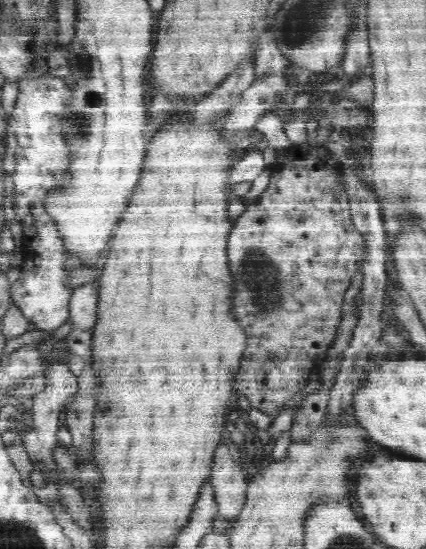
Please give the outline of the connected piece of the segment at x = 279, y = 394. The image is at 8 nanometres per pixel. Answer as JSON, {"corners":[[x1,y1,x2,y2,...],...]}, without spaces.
{"corners":[[301,142,290,145,288,148,280,150,276,156,277,160,268,169,270,171,270,181,263,193,251,204,235,222,233,234,229,236,229,264,233,266,233,274,237,274,237,314,241,314,241,322,245,322,245,332,249,335,247,338,246,350,239,359,239,366,234,378,233,391,245,400,253,408,263,411,274,418,280,411,283,402,293,396,293,392,299,386,309,382,311,375,319,371,321,364,326,359,330,343,335,337,335,330,341,317,341,306,343,298,346,296,353,278,357,272,364,268,364,262,367,260,367,247,363,231,355,226,350,211,348,194,343,185,339,185,339,172,342,163,333,157,331,152,323,147,323,143]]}

